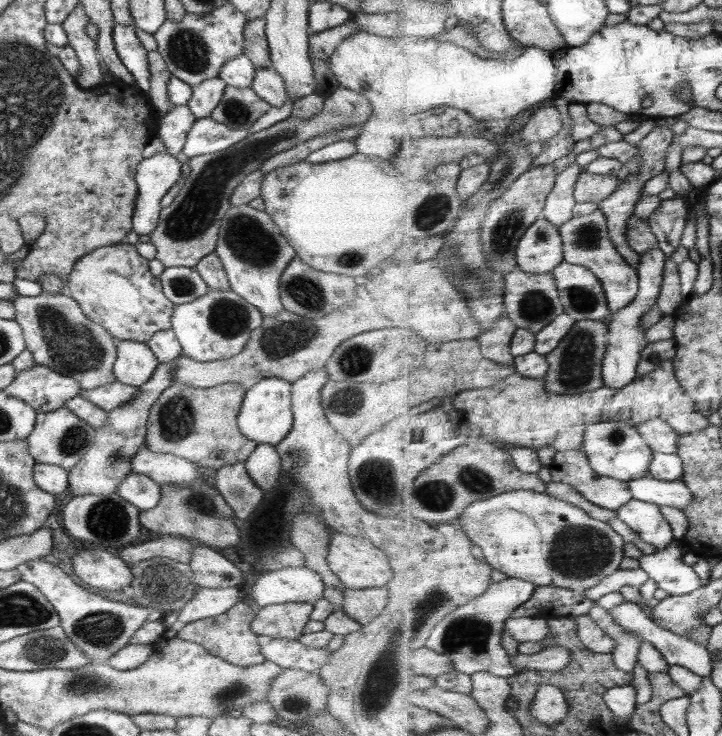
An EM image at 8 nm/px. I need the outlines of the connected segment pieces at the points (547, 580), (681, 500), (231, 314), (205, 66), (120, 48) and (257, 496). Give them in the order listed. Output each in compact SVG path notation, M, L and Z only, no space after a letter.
M513 490L470 505L456 520L475 544L484 549L487 561L509 577L522 578L538 586L570 588L586 594L616 574L627 558L627 540L611 522L592 517L584 507L574 505L550 493L535 490Z
M650 474L644 478L632 480L630 483L632 493L638 500L679 509L696 502L694 491L682 479L660 480Z
M207 288L207 294L196 301L175 306L172 313L172 331L181 346L182 357L197 362L220 361L233 358L247 345L251 333L260 328L263 314L230 290Z
M226 1L206 13L186 13L180 22L172 22L167 18L153 36L157 42L157 51L164 58L170 74L190 86L196 86L208 78L216 78L228 59L243 54L246 22L246 15Z
M114 24L112 38L114 47L120 60L126 65L130 74L136 80L135 87L146 99L150 98L150 65L148 62L149 51L134 32L135 26L122 26Z
M240 461L220 467L211 483L234 509L234 518L238 521L248 518L265 495L252 480L244 464L245 461Z

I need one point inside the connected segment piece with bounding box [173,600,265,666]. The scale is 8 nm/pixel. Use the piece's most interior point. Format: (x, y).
(228, 636)

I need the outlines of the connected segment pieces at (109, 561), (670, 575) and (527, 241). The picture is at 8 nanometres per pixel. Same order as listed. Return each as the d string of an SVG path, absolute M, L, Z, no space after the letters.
M102 548L74 550L71 560L74 574L90 588L122 590L132 582L130 566Z
M675 539L668 549L644 555L640 566L664 591L670 595L683 595L704 588L694 567L684 562L684 539Z
M544 218L536 221L520 241L519 268L532 273L550 273L566 261L560 227Z

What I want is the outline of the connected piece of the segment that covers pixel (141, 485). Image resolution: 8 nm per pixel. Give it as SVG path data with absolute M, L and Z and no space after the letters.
M145 474L126 475L117 492L125 501L141 511L154 508L161 497L161 486Z

